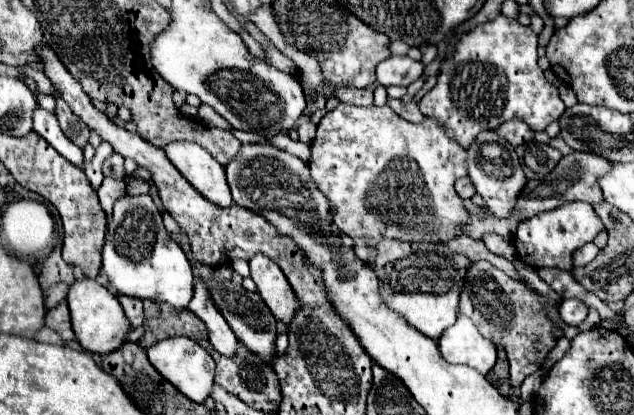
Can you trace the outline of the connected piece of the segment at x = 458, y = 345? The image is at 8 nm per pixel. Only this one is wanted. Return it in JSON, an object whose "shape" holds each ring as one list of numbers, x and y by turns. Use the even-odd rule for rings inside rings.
{"shape":[[458,314,454,328,448,328,440,336,438,348,444,360,470,366,480,374,488,374,496,364,496,346,484,338,476,324,464,314]]}

